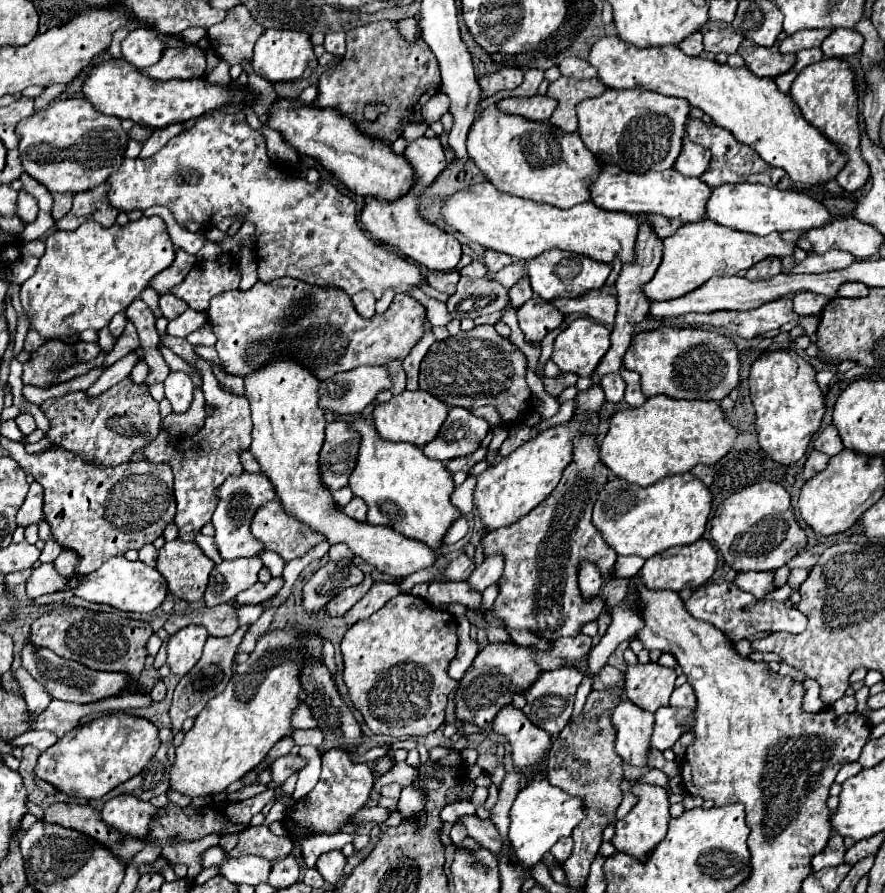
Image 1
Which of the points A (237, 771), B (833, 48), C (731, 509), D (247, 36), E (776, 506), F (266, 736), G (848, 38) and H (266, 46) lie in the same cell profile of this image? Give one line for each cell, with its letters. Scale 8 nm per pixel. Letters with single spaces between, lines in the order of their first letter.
A F
B G
C E
D
H

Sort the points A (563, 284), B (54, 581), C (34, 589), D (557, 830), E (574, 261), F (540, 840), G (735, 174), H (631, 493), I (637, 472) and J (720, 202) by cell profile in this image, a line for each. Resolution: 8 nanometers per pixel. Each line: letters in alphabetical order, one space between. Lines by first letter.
A E
B C
D F
G
H
I
J

